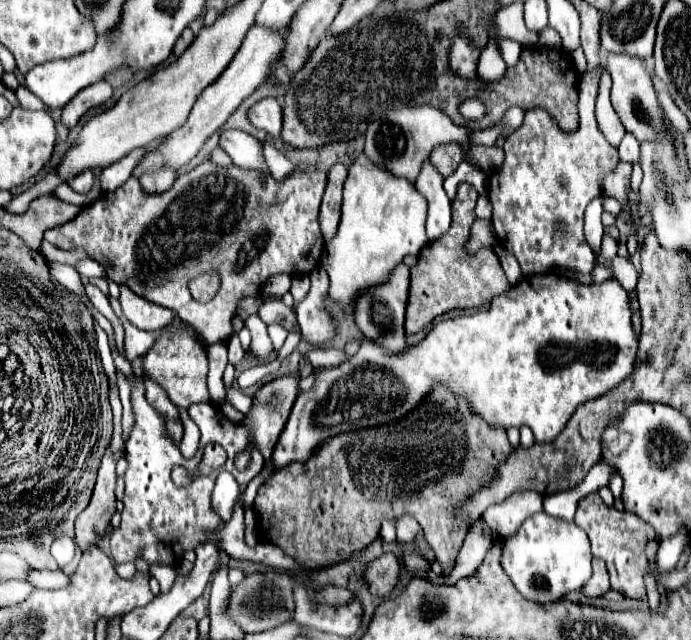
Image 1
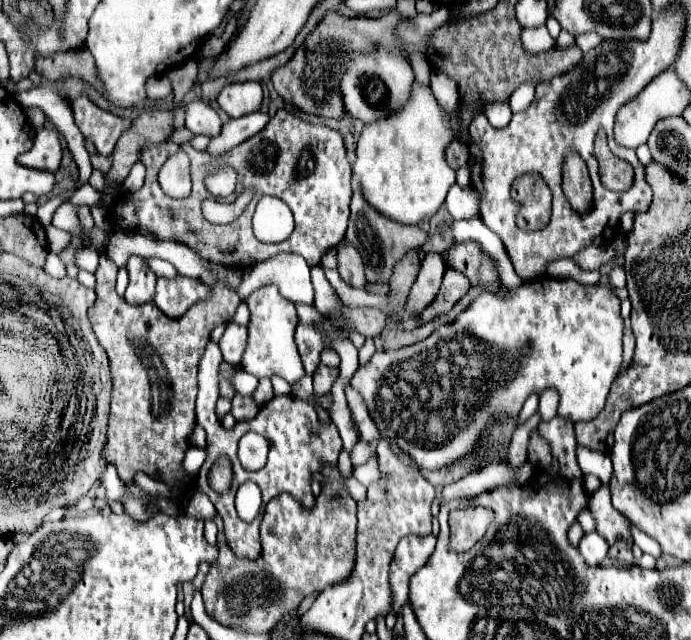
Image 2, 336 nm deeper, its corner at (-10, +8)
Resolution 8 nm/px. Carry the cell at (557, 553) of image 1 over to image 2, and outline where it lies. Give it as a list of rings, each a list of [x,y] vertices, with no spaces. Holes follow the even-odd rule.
[[[596,530],[584,534],[580,544],[578,544],[578,550],[580,550],[580,554],[588,566],[598,566],[606,558],[608,548],[610,548],[608,542]]]

